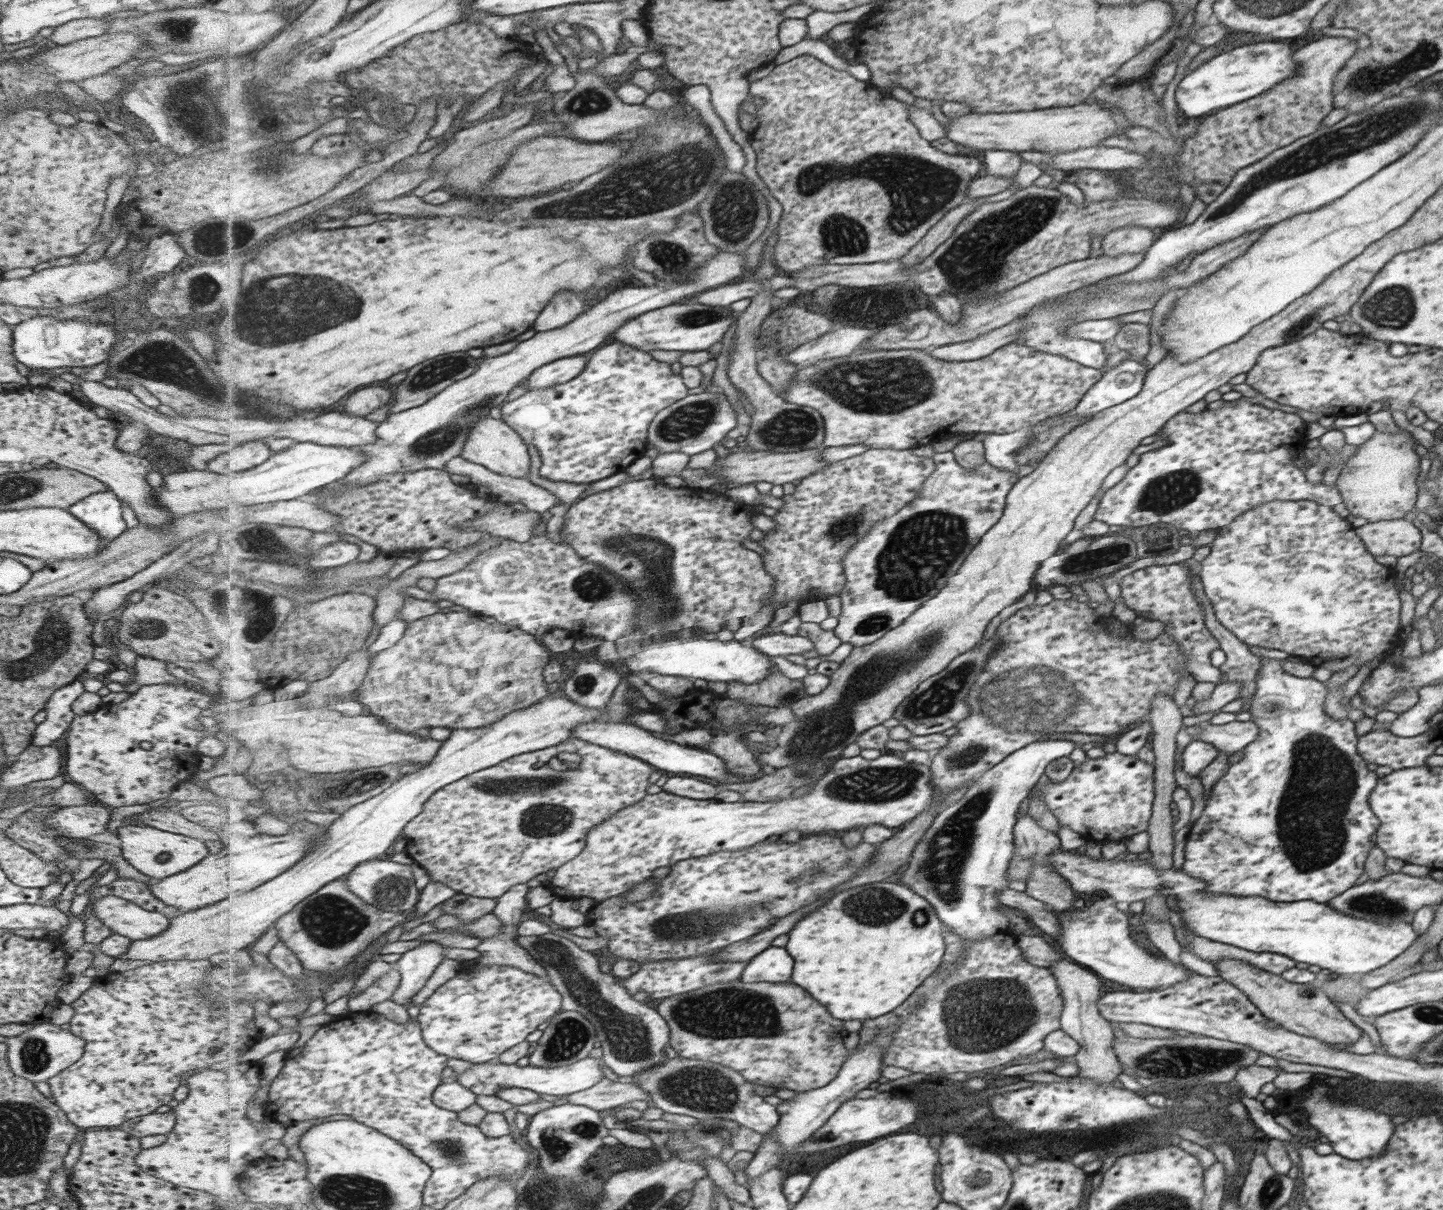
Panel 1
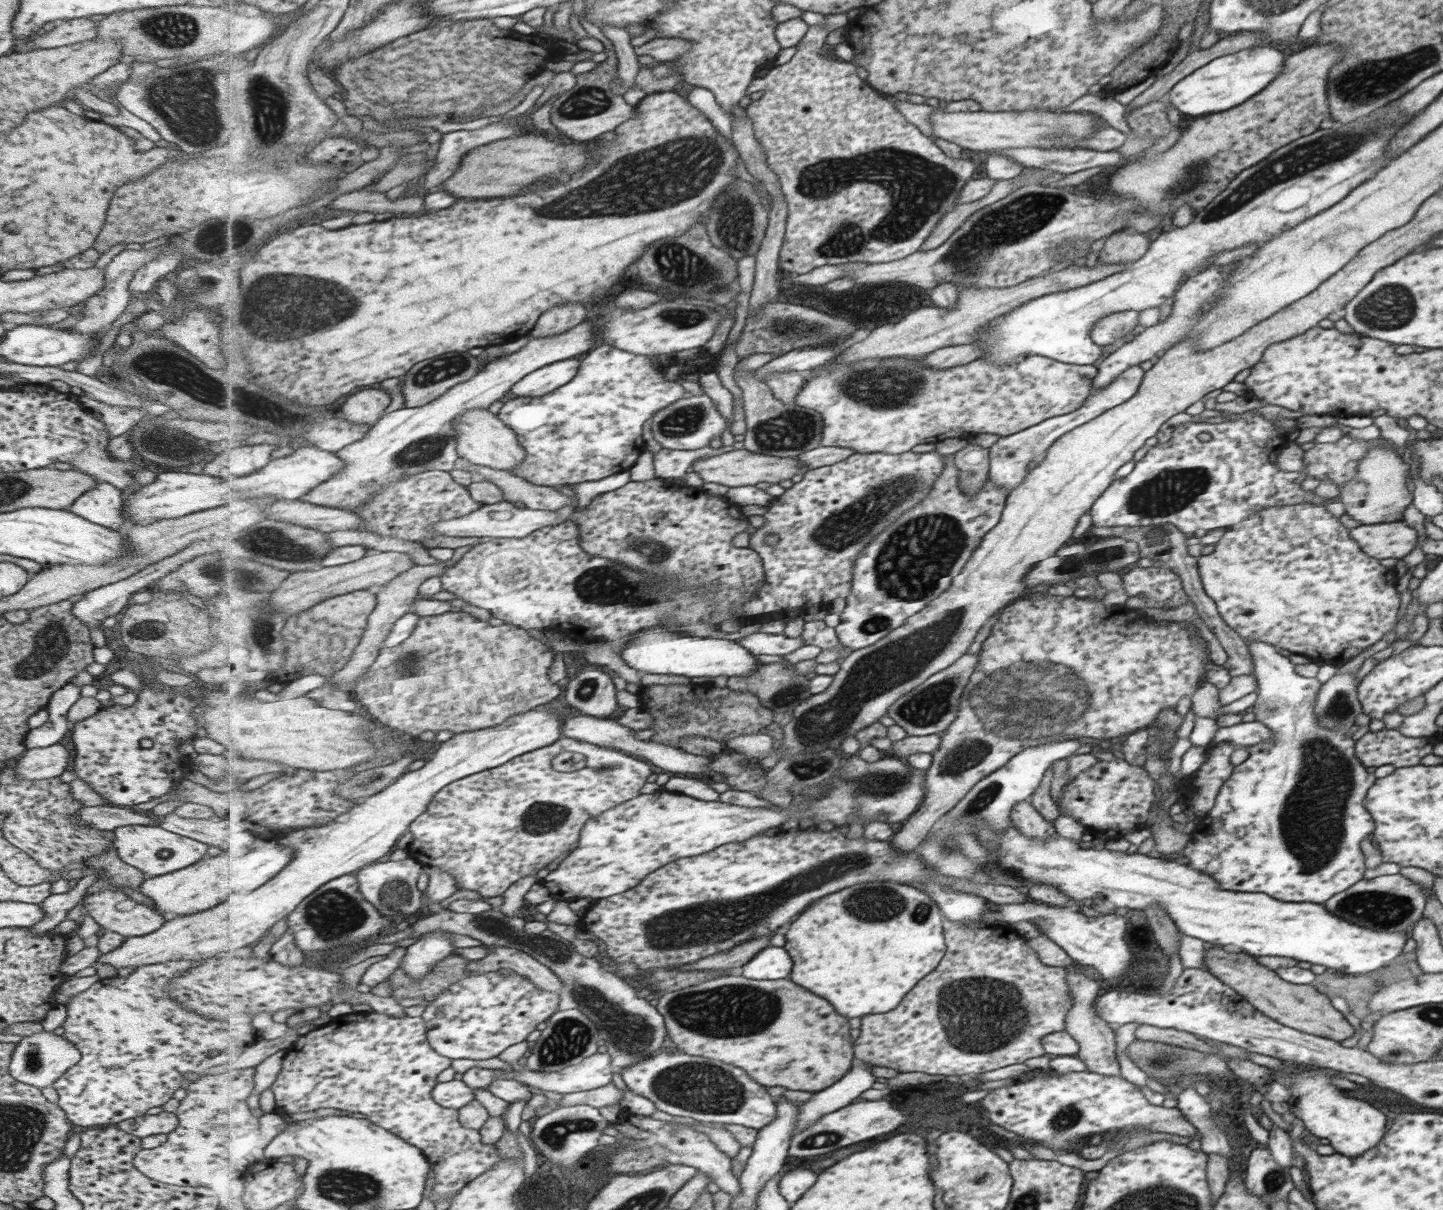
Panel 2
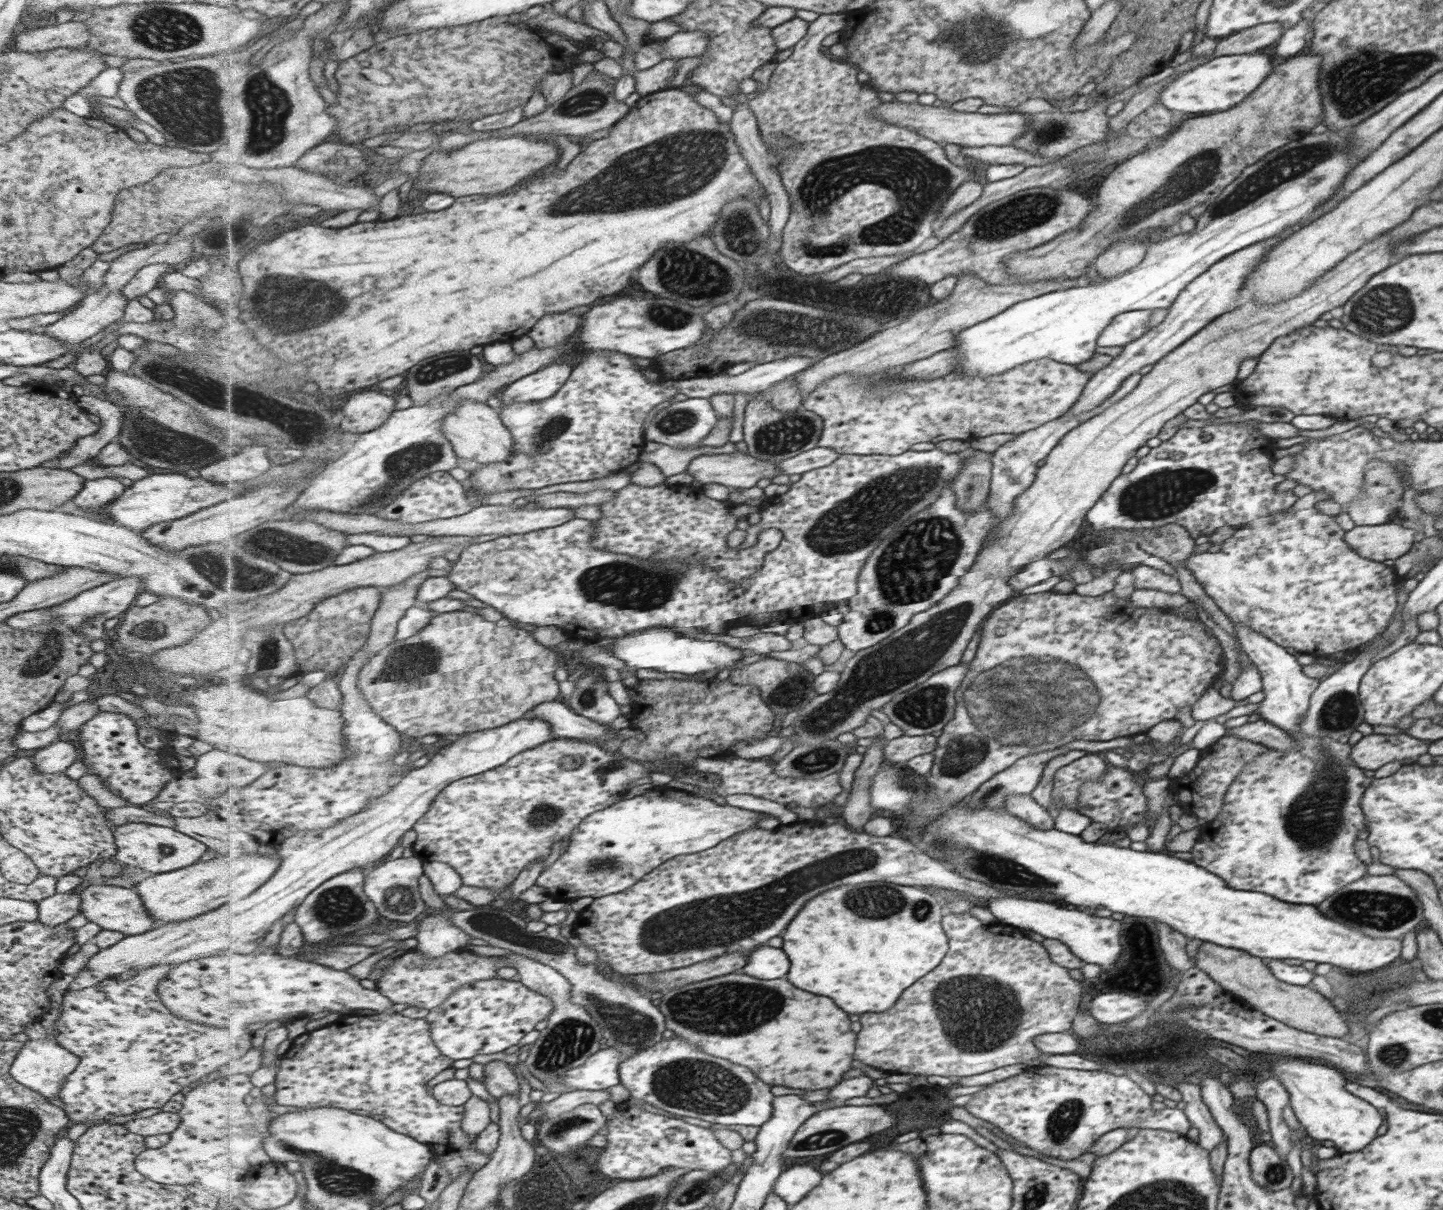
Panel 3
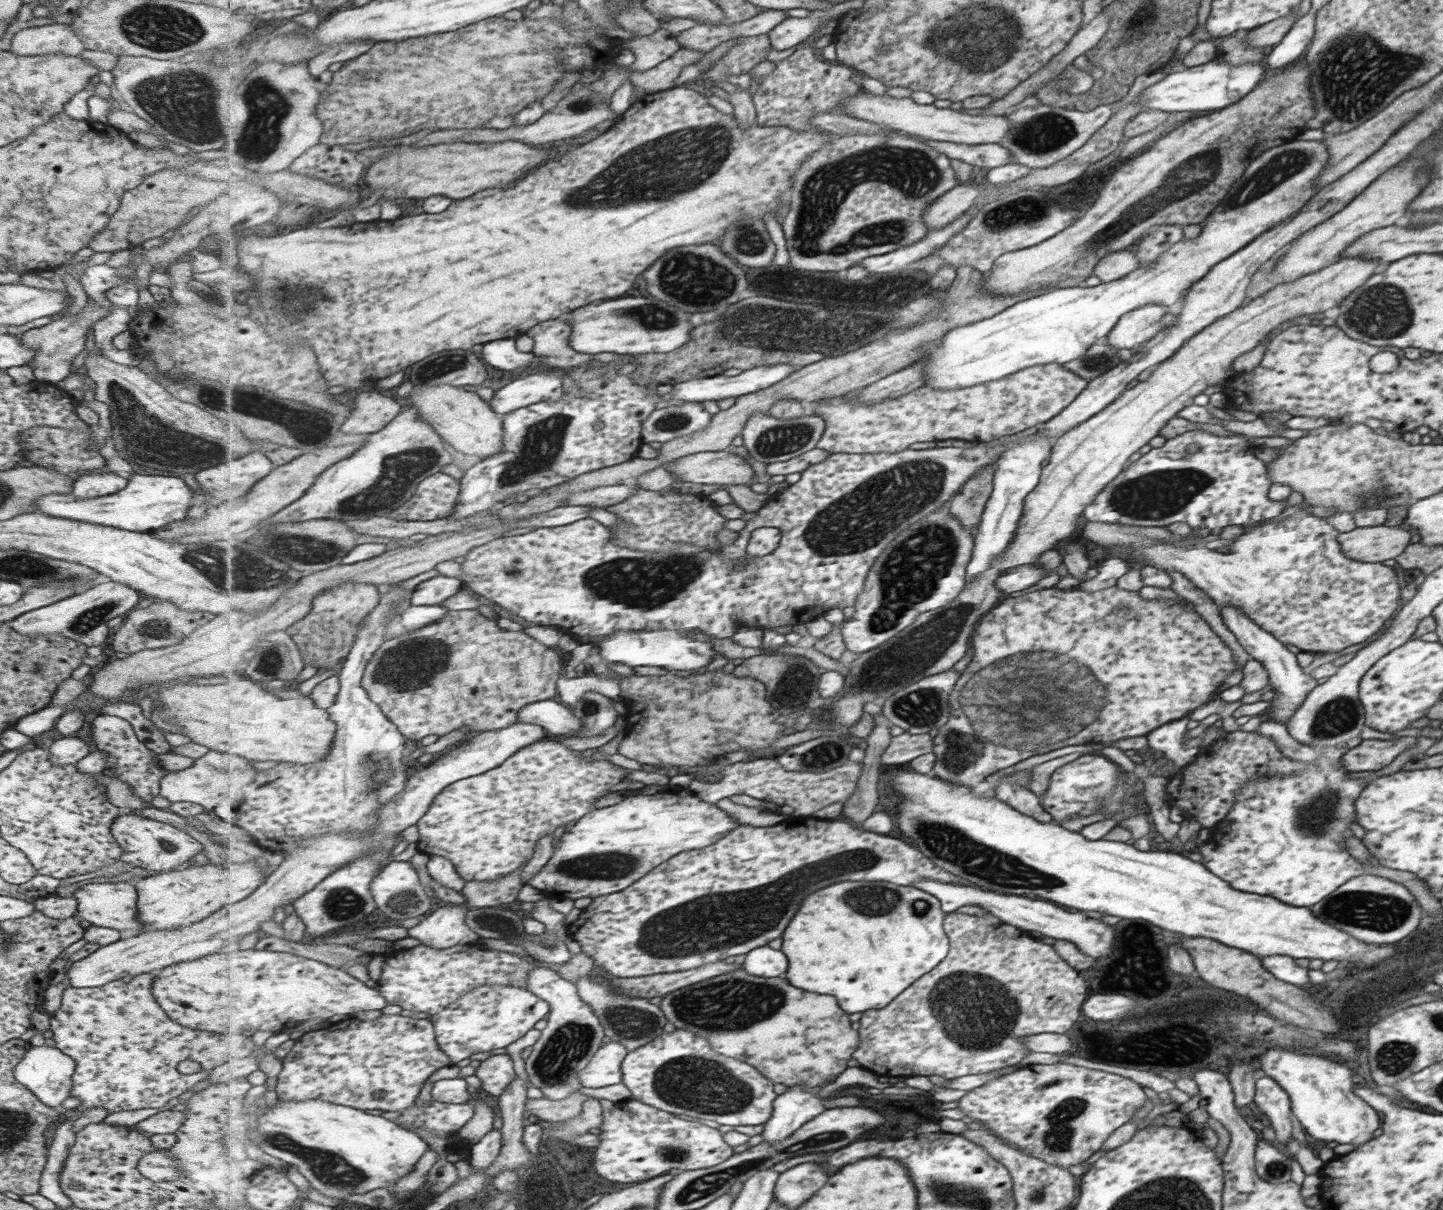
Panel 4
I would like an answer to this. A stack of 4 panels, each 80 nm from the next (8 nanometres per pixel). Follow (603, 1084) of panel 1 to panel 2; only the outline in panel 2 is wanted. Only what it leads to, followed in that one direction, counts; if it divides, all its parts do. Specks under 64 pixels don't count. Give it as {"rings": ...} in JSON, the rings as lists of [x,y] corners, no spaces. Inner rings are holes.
{"rings":[[[608,1084],[595,1090],[564,1094],[557,1102],[558,1107],[589,1105],[595,1108],[603,1108],[603,1106],[611,1104],[621,1104],[621,1098],[627,1094],[617,1088],[615,1084]]]}

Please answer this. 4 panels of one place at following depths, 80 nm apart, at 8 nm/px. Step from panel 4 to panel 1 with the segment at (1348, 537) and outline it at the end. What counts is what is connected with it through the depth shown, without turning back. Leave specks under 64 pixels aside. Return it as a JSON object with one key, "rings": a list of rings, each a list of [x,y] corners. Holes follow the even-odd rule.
{"rings":[[[1404,519],[1369,522],[1357,527],[1357,536],[1373,556],[1399,558],[1418,550],[1421,531]]]}

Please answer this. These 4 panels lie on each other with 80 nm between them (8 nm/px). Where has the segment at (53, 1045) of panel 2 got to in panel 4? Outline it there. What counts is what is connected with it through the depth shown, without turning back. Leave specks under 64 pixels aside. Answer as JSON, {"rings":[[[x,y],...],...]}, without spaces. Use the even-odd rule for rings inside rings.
{"rings":[[[29,1046],[22,1054],[20,1061],[15,1064],[12,1077],[25,1086],[27,1090],[30,1090],[37,1097],[37,1100],[41,1101],[41,1104],[55,1109],[67,1096],[70,1096],[69,1089],[74,1068],[73,1059],[56,1047]]]}

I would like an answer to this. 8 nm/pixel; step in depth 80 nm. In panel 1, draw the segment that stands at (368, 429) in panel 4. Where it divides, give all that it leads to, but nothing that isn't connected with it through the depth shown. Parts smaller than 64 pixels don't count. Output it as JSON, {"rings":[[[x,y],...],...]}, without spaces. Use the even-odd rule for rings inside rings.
{"rings":[[[373,386],[373,388],[365,388],[358,390],[344,402],[342,410],[355,416],[367,416],[379,408],[383,408],[385,404],[389,404],[393,398],[393,394],[387,388],[381,386]]]}

